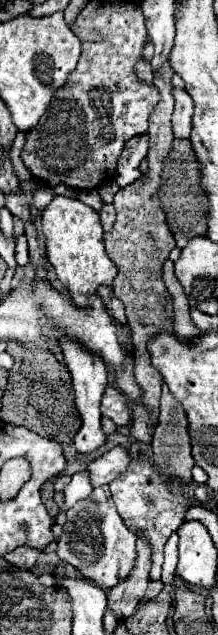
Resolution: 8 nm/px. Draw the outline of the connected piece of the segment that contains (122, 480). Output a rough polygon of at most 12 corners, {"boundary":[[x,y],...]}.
{"boundary":[[136,456],[110,482],[126,528],[152,550],[158,580],[164,544],[186,520],[190,490]]}

